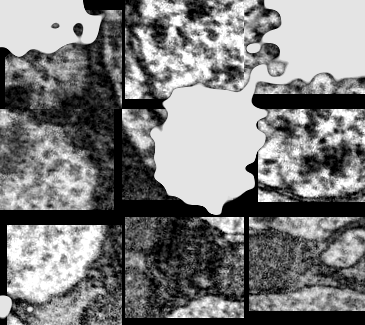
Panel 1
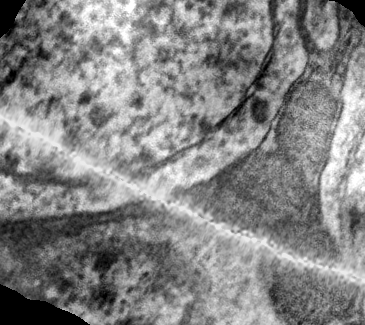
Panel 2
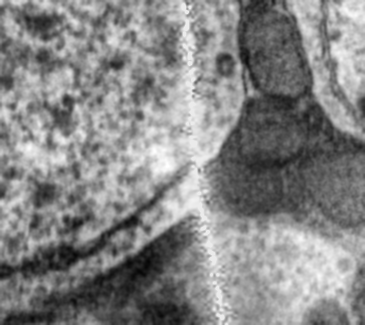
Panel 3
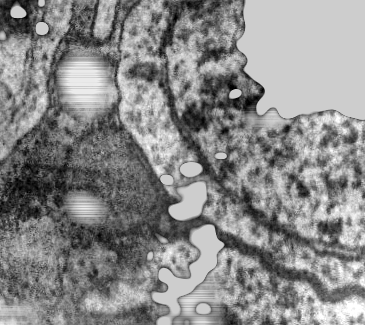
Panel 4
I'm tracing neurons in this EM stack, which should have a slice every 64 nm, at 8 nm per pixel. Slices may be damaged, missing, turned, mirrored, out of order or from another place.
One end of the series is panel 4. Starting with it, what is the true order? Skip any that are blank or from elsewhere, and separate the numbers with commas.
4, 1, 3, 2

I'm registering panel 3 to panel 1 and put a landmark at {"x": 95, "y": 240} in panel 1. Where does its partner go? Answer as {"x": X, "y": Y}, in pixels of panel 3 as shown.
{"x": 272, "y": 230}

